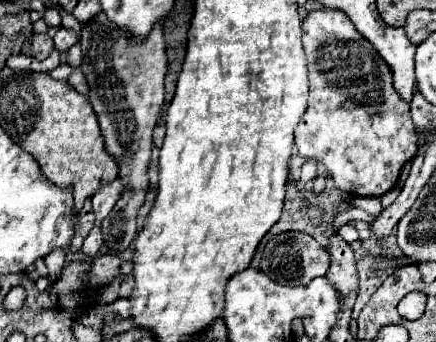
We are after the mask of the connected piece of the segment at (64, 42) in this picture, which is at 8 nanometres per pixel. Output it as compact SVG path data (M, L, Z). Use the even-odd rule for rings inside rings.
M61 27L61 29L55 33L53 41L55 41L55 49L57 49L57 51L67 51L69 47L73 47L73 45L77 43L77 33L75 33L73 29Z

